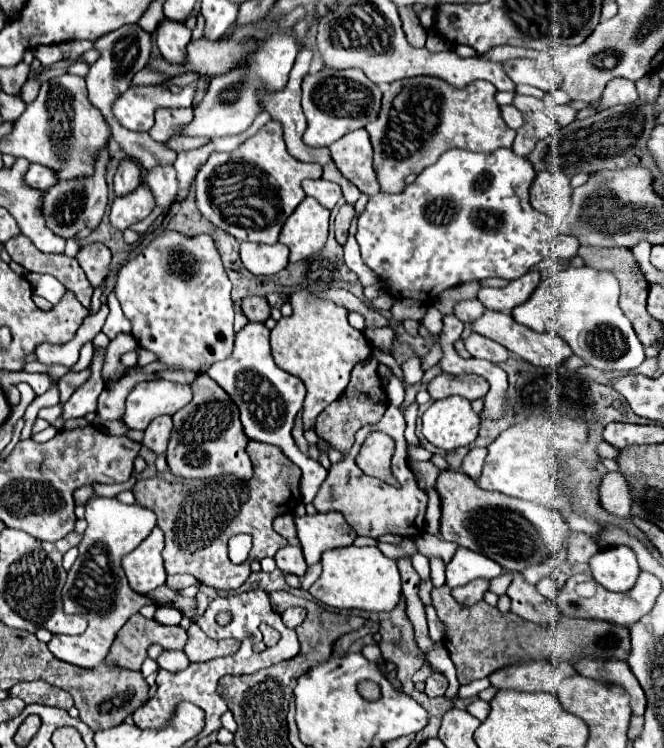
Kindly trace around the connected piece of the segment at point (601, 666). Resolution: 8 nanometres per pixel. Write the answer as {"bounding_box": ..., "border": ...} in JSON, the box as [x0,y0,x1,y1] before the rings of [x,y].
{"bounding_box":[576,657,646,715],"border":[[[584,657],[576,663],[576,671],[584,677],[592,677],[596,681],[606,681],[606,683],[624,687],[632,697],[634,715],[644,715],[644,709],[646,709],[644,691],[624,661],[614,661],[614,659],[600,661],[600,659],[586,659]]]}

